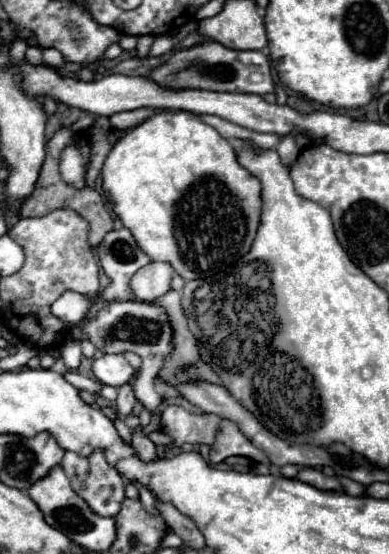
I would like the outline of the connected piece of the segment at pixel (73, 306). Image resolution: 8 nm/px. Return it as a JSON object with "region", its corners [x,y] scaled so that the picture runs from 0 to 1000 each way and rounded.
{"region":[[[167,527],[141,549],[136,567],[162,574],[167,581],[203,581],[234,556],[234,545],[213,534],[198,534],[193,527]]]}

